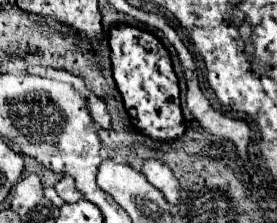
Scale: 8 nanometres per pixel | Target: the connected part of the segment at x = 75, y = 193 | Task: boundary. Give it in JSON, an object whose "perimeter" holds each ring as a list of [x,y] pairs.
{"perimeter":[[[62,177],[62,179],[54,185],[54,189],[58,191],[58,195],[60,195],[66,203],[76,203],[76,201],[82,199],[80,191],[74,189],[74,181],[72,181],[70,177]]]}

